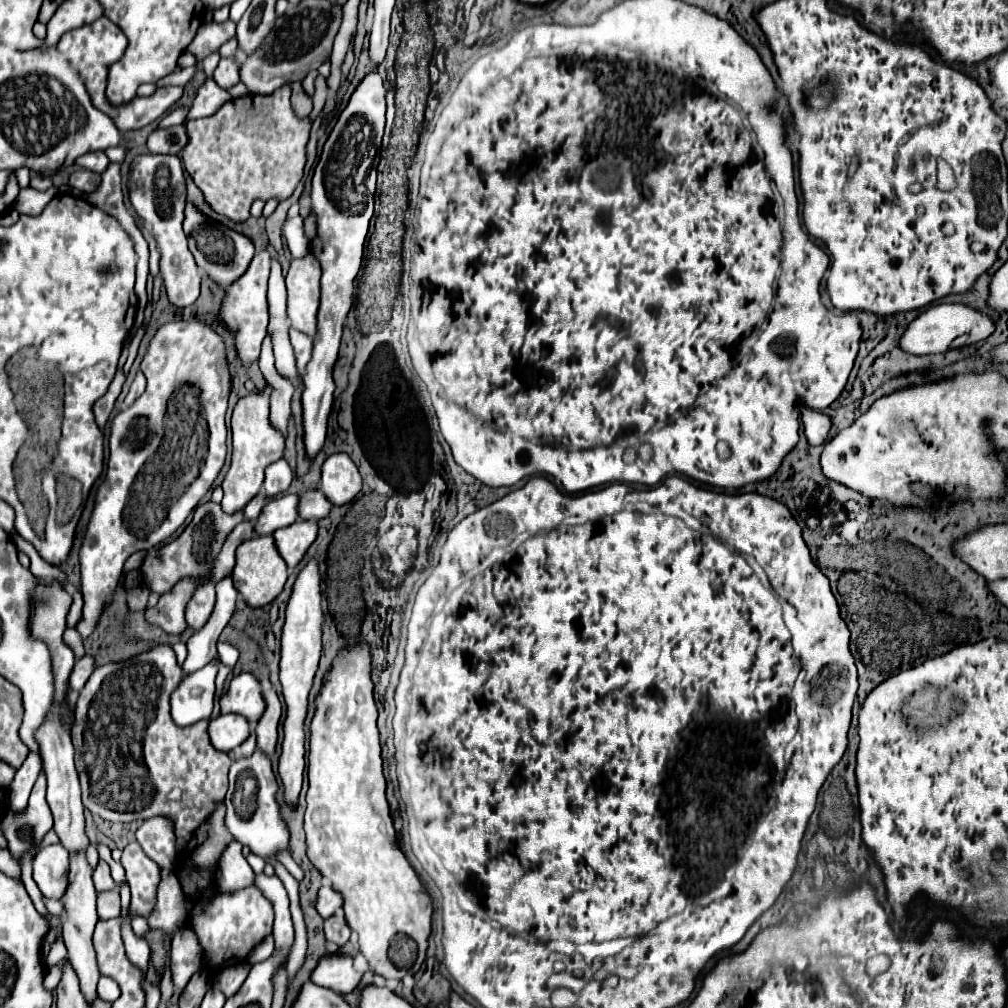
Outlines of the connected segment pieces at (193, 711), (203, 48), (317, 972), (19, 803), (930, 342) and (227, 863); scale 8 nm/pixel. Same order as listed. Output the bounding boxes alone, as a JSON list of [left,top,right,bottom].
[[171,661,217,727],[187,21,235,61],[311,953,361,993],[9,751,43,811],[899,303,993,355],[215,841,255,891]]

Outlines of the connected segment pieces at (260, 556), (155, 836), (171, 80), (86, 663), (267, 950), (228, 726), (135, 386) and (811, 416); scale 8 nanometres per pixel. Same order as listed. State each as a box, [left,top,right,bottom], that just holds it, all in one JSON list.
[[231,535,287,607],[137,817,177,869],[157,66,197,87],[69,655,93,695],[249,937,273,963],[209,715,249,751],[125,371,145,405],[803,409,831,445]]

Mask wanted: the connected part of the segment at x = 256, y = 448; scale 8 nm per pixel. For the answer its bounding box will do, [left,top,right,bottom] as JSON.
[221,387,285,515]

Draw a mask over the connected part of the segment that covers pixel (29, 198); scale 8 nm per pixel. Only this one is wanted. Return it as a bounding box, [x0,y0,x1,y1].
[15,187,57,215]

